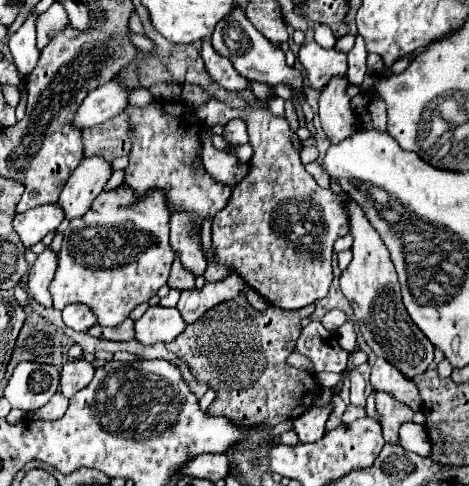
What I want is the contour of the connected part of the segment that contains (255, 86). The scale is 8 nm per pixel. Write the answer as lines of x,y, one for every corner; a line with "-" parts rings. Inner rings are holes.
251,81
250,89
253,92
253,94
260,99
268,100
276,97
274,88
266,84
261,84
256,81

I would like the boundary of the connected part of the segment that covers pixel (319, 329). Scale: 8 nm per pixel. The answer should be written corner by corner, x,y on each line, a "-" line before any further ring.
311,322
303,328
297,340
297,352
307,356
317,372
345,372
347,352
333,346
333,334
329,334
321,322

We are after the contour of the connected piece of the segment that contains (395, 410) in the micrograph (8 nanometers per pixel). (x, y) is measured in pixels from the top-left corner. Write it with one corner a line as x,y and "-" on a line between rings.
379,392
375,396
375,406
379,414
379,424
383,428
383,438
387,444
399,442
399,428
405,422
413,420
413,410
405,408
405,404
397,404
391,396
385,396
385,392

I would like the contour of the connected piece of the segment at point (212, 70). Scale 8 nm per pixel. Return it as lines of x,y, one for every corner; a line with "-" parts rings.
205,38
201,40
201,56
205,60
205,66
207,66
207,72
211,74
211,78
215,82
219,82
223,88
247,88
249,82
237,74
237,70
233,68
233,64
229,64
229,60
225,60
223,56
219,56
213,46
211,46
211,40

